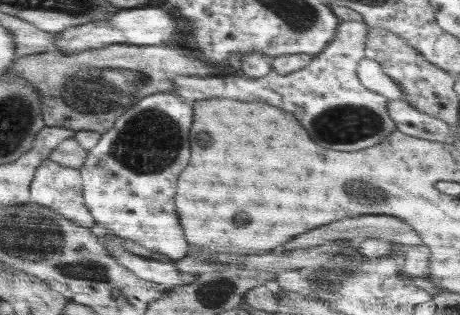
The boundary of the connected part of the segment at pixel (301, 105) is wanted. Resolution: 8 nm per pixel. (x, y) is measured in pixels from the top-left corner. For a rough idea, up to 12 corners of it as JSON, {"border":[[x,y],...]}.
{"border":[[340,22],[303,69],[183,76],[171,93],[283,107],[321,147],[359,151],[396,130],[357,77],[368,25]]}

